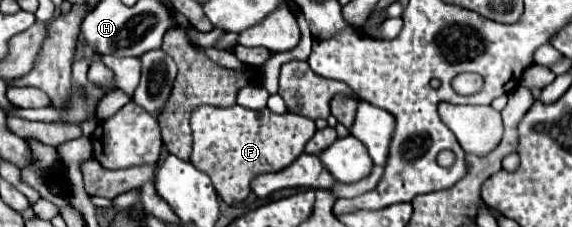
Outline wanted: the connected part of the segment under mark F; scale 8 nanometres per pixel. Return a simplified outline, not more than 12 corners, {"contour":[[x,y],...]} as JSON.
{"contour":[[199,107],[191,163],[227,205],[315,135],[297,113]]}

